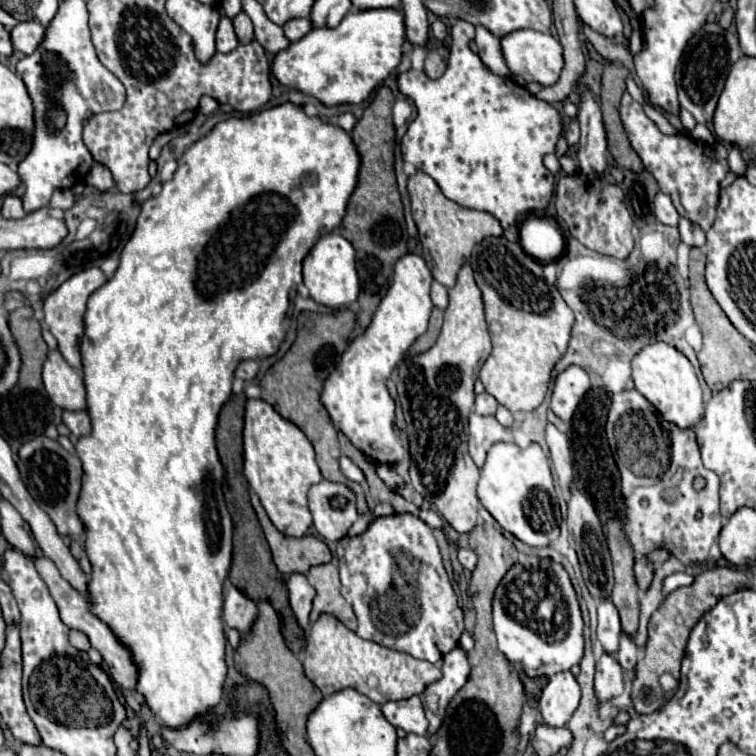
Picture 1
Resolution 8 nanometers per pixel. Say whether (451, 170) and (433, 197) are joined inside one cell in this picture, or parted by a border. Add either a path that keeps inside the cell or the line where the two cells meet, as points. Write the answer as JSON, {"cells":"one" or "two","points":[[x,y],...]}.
{"cells":"two","points":[[418,170],[432,177],[448,199],[455,201],[462,207],[490,213],[490,215],[493,215],[500,221],[505,229]]}

